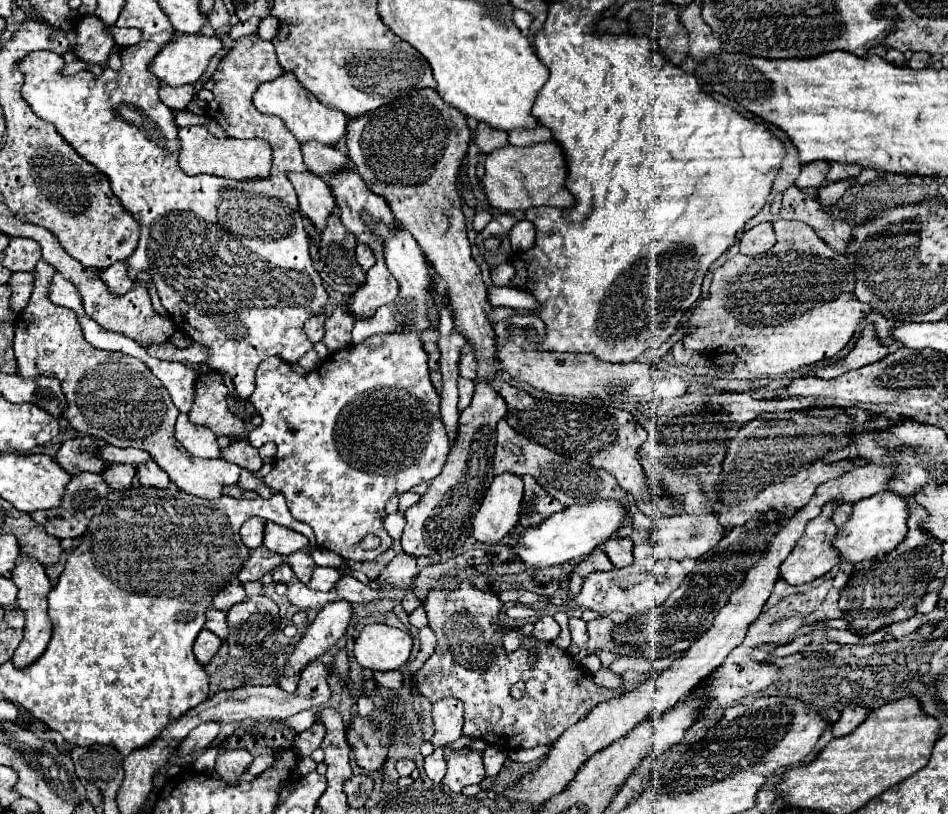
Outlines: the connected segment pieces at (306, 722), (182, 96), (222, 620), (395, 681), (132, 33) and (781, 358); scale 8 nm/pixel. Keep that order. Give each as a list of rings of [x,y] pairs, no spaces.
[[[305,710],[301,714],[295,714],[287,720],[281,720],[281,724],[285,728],[289,728],[293,734],[301,734],[301,732],[309,730],[313,726],[313,722],[315,722],[315,712],[309,712],[309,710]]]
[[[161,86],[159,88],[159,98],[163,104],[167,104],[171,110],[185,110],[189,106],[189,102],[193,100],[193,86],[179,86],[179,88],[171,88],[171,86]]]
[[[209,608],[209,610],[207,610],[205,628],[211,630],[213,634],[217,634],[221,640],[227,638],[227,618],[225,618],[225,612],[219,612],[219,610],[215,610],[215,608]]]
[[[395,670],[395,672],[373,672],[371,678],[377,686],[385,686],[385,688],[393,688],[393,690],[399,690],[403,684],[403,676],[399,670]]]
[[[111,26],[109,34],[111,34],[111,38],[115,40],[115,44],[117,44],[119,48],[131,46],[131,44],[139,42],[139,38],[141,38],[139,30],[135,30],[135,28],[117,28],[117,26]]]
[[[775,220],[773,222],[773,230],[777,234],[777,244],[773,248],[769,248],[767,252],[759,254],[759,256],[743,256],[743,254],[735,254],[731,260],[727,260],[723,266],[719,266],[713,274],[713,282],[711,282],[711,288],[709,288],[709,296],[703,298],[697,308],[693,308],[691,316],[687,318],[685,322],[685,336],[683,336],[683,344],[685,348],[693,348],[701,354],[703,362],[699,362],[699,366],[705,366],[707,362],[711,362],[711,354],[715,356],[721,356],[721,354],[735,354],[737,360],[745,362],[749,372],[753,374],[753,378],[777,378],[781,374],[787,374],[791,370],[799,370],[803,366],[811,366],[819,360],[825,360],[825,358],[831,358],[835,356],[839,350],[843,350],[849,342],[849,338],[853,336],[853,332],[857,330],[859,322],[865,318],[865,314],[869,312],[869,304],[865,302],[859,302],[855,296],[853,296],[853,286],[855,286],[855,278],[853,278],[853,270],[849,270],[849,266],[845,268],[845,256],[843,254],[837,254],[835,250],[831,250],[823,240],[819,240],[815,236],[815,232],[809,230],[809,226],[803,226],[801,222],[787,222],[787,220]]]

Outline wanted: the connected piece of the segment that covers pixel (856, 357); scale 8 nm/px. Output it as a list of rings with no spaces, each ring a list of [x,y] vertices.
[[[865,324],[855,348],[839,362],[835,364],[829,364],[829,366],[811,366],[809,368],[809,374],[817,376],[817,378],[835,378],[835,376],[841,376],[849,370],[857,370],[857,368],[863,368],[867,364],[873,364],[877,360],[883,360],[891,350],[887,346],[881,346],[879,338],[875,336],[875,330],[871,324]]]

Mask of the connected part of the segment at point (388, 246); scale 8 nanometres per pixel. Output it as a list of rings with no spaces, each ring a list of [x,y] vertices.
[[[365,212],[361,214],[363,222],[367,228],[381,240],[383,244],[383,254],[385,262],[399,282],[399,296],[387,304],[381,306],[375,316],[367,320],[357,320],[353,326],[353,344],[359,344],[363,338],[369,338],[373,334],[389,334],[389,332],[399,332],[399,330],[427,330],[429,328],[429,318],[427,318],[427,300],[435,300],[435,306],[441,306],[441,292],[431,290],[431,278],[429,278],[429,268],[424,254],[411,234],[397,221],[396,229],[385,226],[383,222],[373,222],[373,218]]]

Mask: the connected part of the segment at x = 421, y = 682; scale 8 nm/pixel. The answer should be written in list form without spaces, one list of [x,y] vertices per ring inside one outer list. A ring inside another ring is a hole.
[[[463,582],[453,592],[429,592],[423,606],[437,646],[425,666],[413,674],[413,682],[417,692],[431,704],[447,696],[463,702],[465,736],[485,740],[503,752],[553,744],[563,730],[587,718],[599,702],[619,698],[627,692],[625,686],[609,690],[595,684],[583,664],[553,642],[539,642],[533,636],[525,636],[515,652],[505,652],[505,634],[521,628],[497,626],[503,602],[495,594],[475,590],[469,582]],[[531,652],[537,654],[535,662],[527,658]],[[519,680],[525,682],[525,696],[513,700],[509,690]]]

